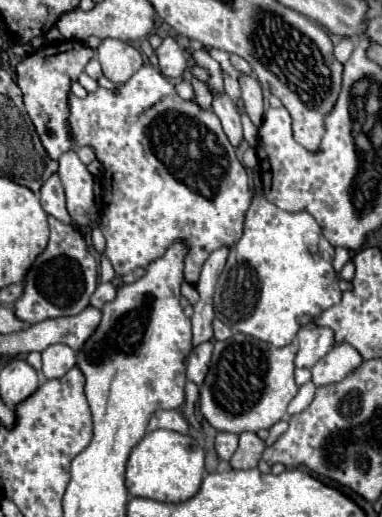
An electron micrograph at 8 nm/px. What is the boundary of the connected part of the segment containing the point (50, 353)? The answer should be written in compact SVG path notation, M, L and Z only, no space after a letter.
M53 344L43 350L43 374L51 378L65 376L75 366L75 352L65 344Z

